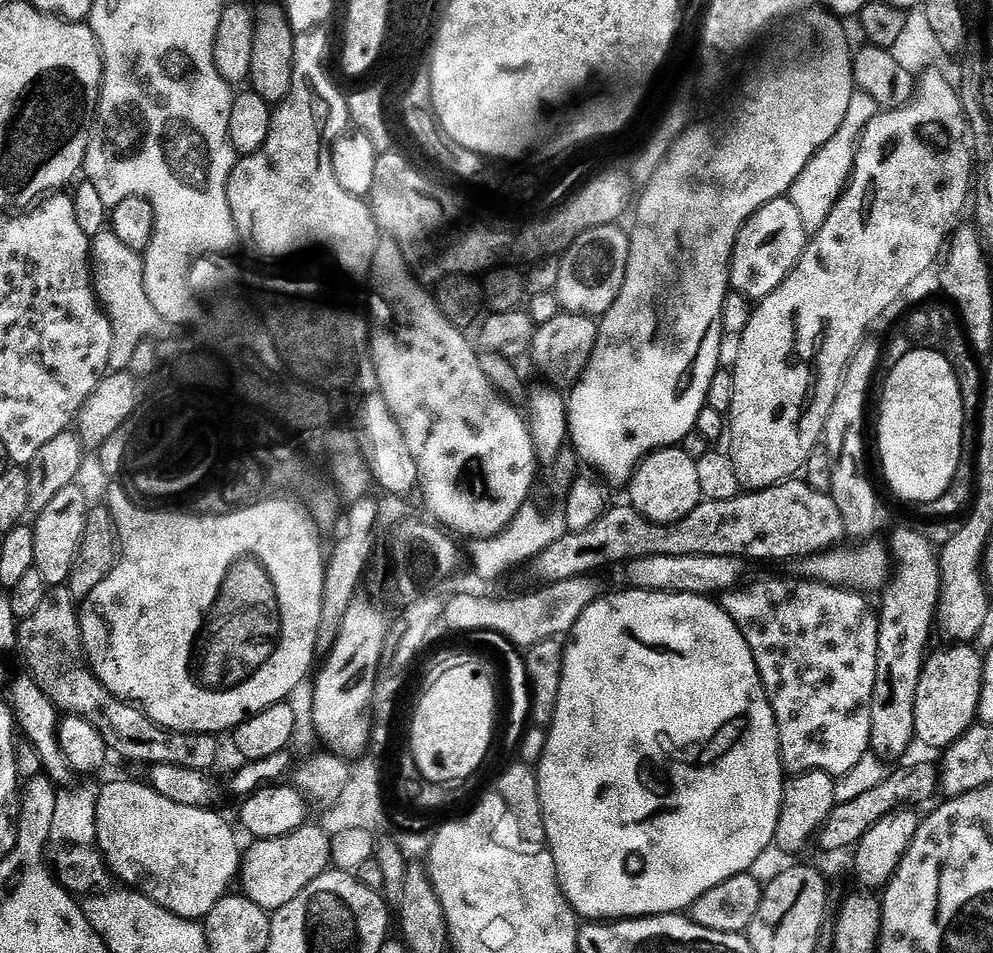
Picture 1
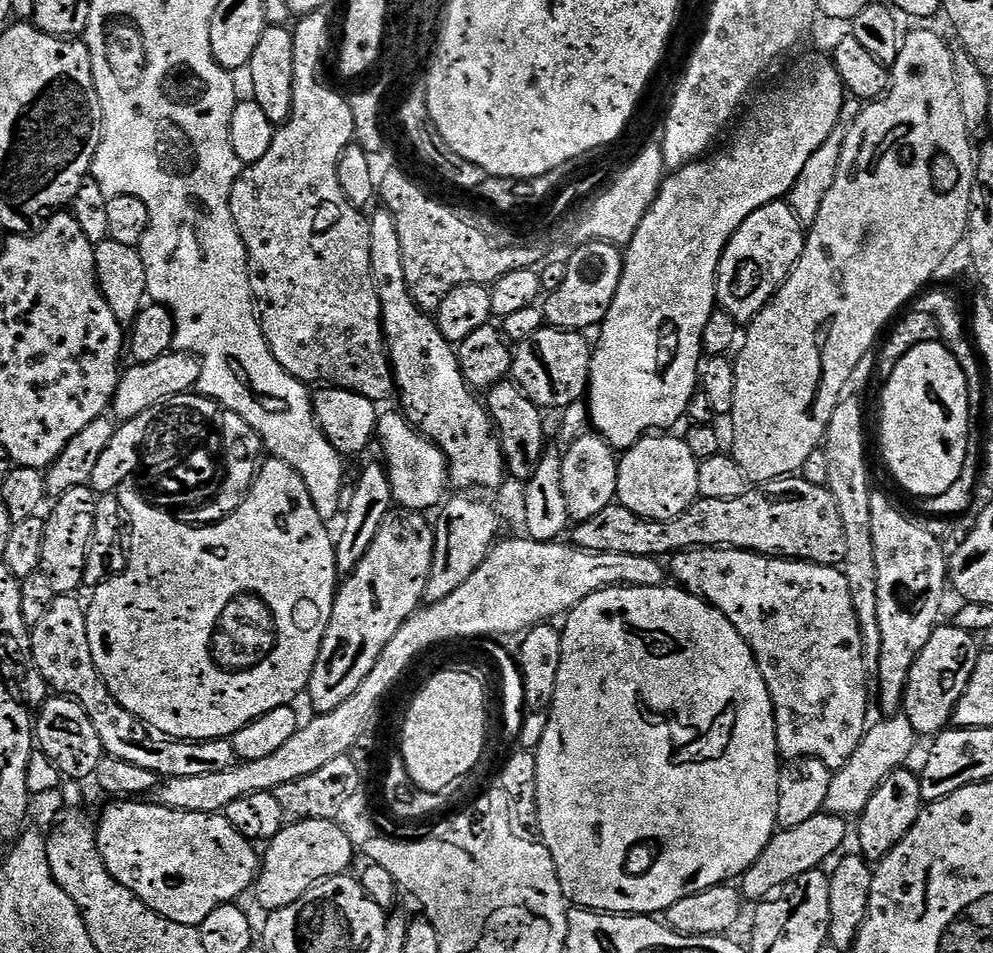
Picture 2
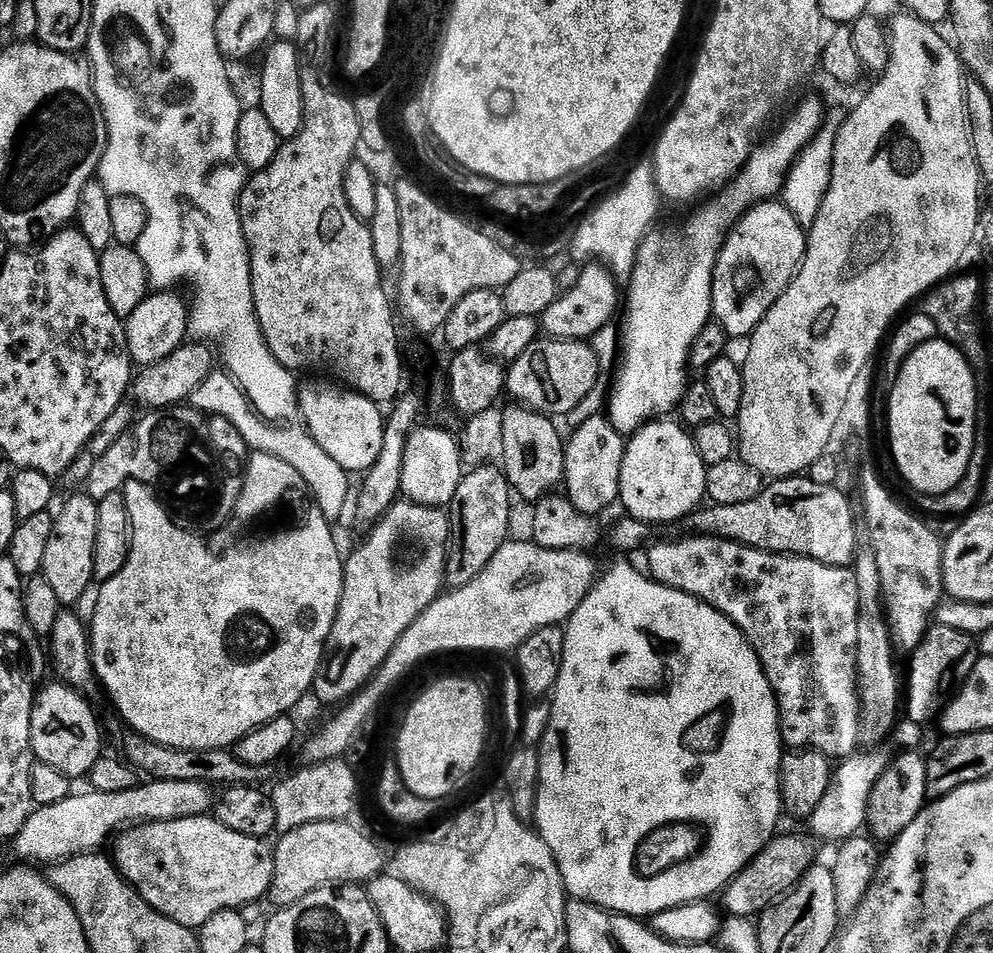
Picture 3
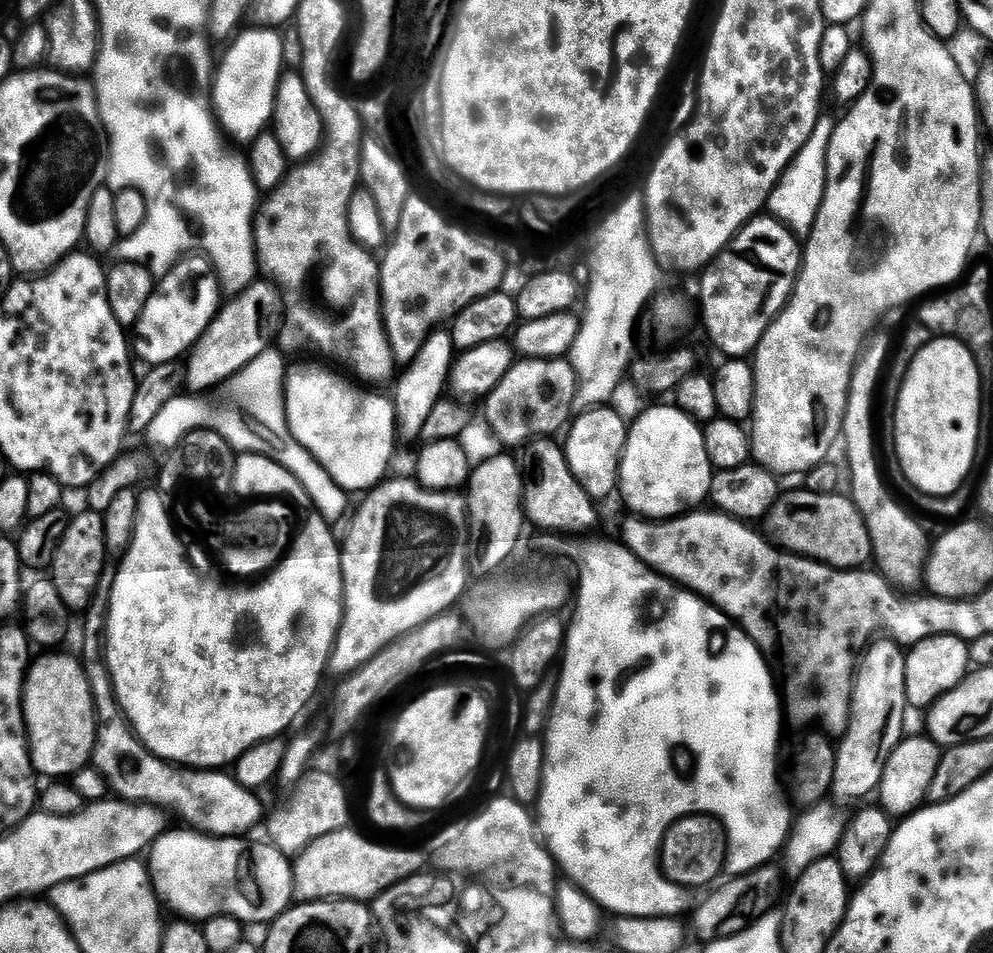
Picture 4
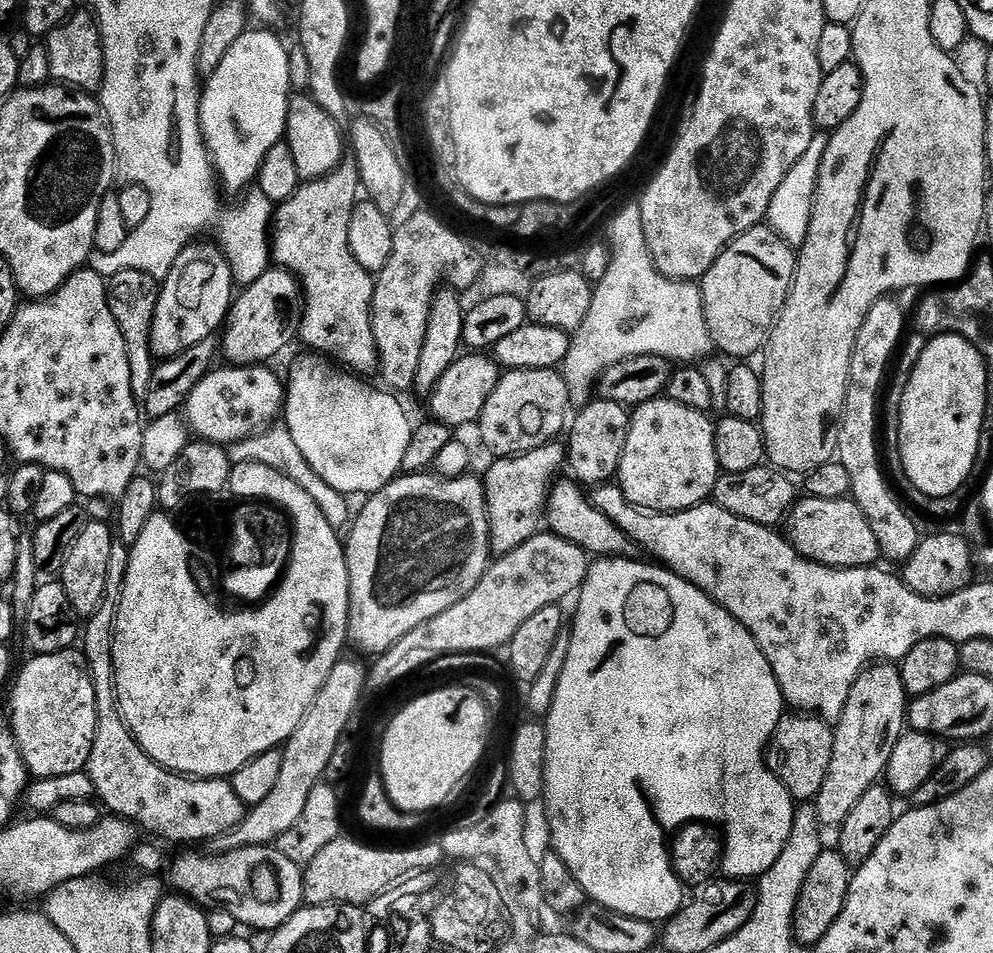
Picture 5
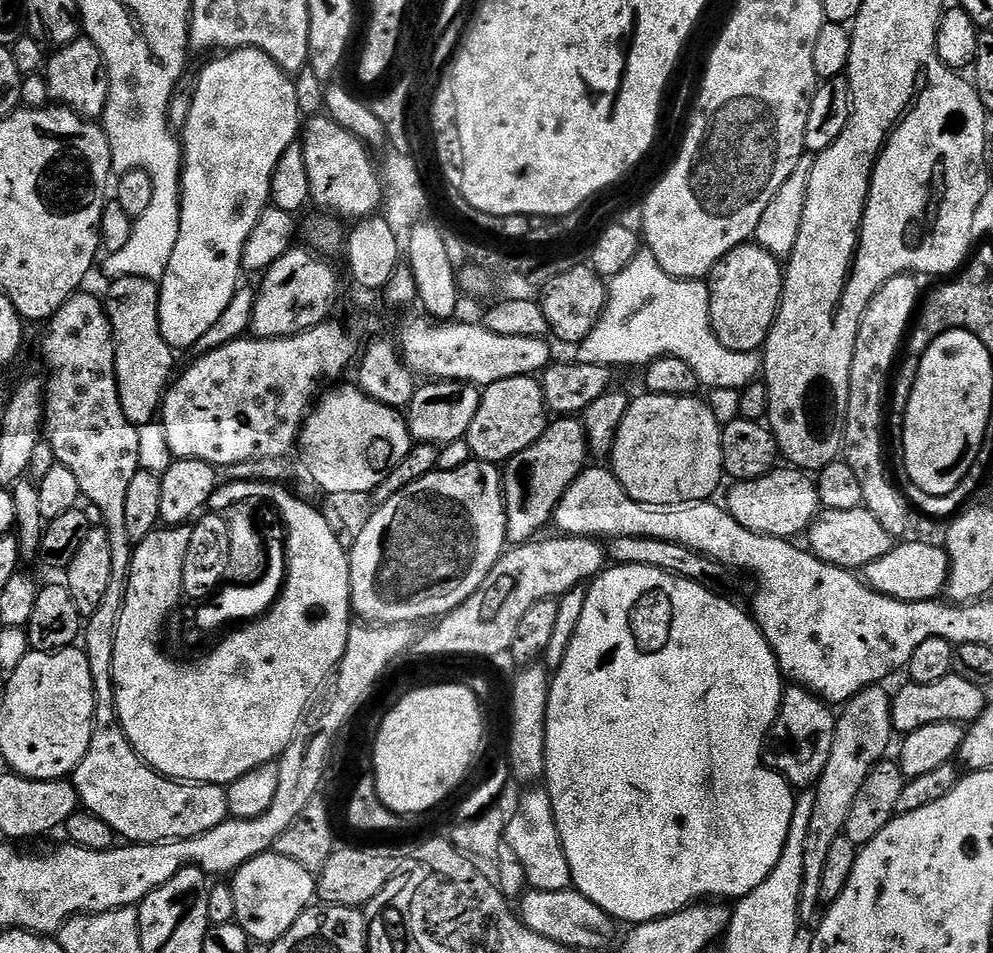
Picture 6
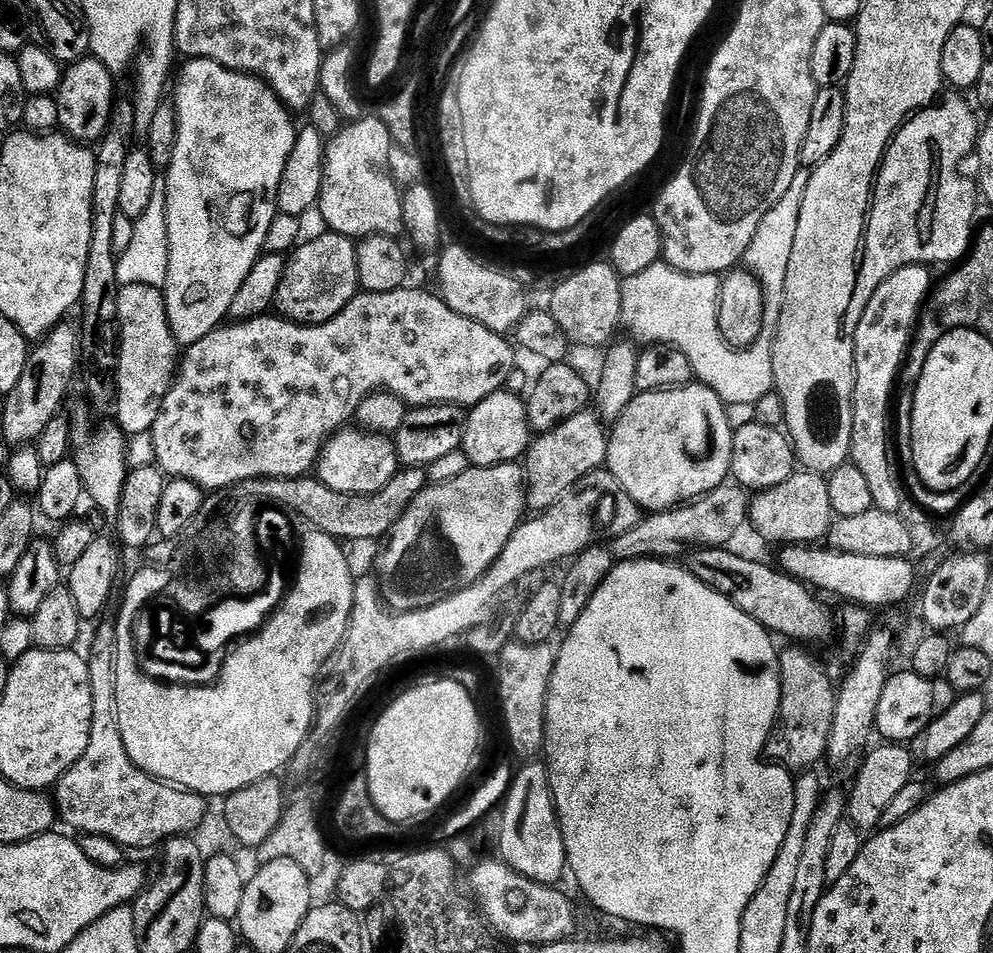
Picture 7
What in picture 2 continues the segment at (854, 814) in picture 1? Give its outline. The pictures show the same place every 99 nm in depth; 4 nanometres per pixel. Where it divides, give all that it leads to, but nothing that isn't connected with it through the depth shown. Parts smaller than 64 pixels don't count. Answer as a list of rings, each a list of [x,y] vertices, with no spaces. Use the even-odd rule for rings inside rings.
[[[821,814],[802,826],[777,831],[762,854],[744,871],[742,895],[745,901],[759,902],[780,891],[785,884],[807,872],[815,872],[826,858],[841,851],[848,840],[849,821],[842,816]]]

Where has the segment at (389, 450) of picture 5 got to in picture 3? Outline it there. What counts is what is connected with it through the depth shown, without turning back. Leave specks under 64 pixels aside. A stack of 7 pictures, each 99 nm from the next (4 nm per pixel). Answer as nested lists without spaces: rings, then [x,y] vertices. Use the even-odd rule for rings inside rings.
[[[310,384],[306,387],[303,385],[298,392],[300,414],[303,416],[305,424],[308,425],[308,433],[318,442],[318,446],[322,446],[322,450],[326,450],[326,454],[330,454],[330,458],[334,458],[334,462],[338,462],[338,466],[342,466],[349,474],[367,473],[368,469],[378,462],[378,456],[382,454],[385,413],[382,411],[381,405],[375,404],[370,397],[363,396],[344,386],[333,385]]]

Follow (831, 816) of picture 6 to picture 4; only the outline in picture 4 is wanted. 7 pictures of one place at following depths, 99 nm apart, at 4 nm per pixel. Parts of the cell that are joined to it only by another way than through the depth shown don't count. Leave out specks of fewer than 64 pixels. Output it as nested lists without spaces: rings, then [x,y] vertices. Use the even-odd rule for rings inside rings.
[[[876,638],[864,649],[852,685],[850,722],[836,748],[831,795],[860,800],[877,791],[892,751],[905,739],[904,715],[910,712],[906,694],[906,652],[891,638]]]

